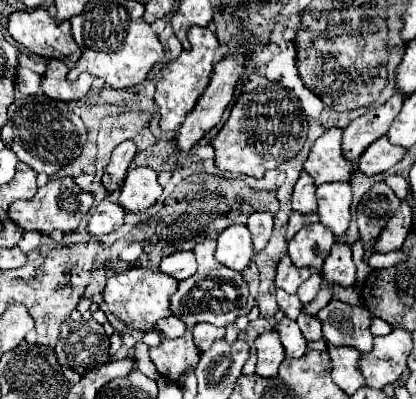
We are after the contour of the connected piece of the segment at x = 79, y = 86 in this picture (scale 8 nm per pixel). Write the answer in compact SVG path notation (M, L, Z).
M50 59L48 61L48 71L42 79L42 89L48 97L58 99L58 101L78 101L82 99L92 86L94 77L90 73L82 73L76 81L68 81L68 65L60 59Z

